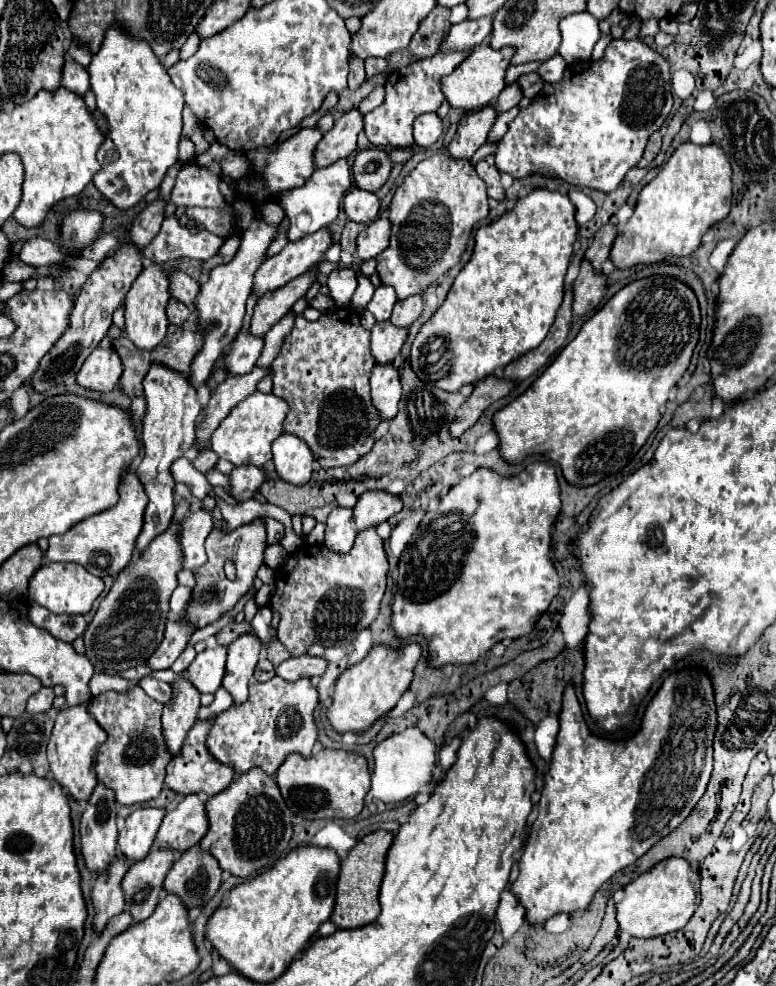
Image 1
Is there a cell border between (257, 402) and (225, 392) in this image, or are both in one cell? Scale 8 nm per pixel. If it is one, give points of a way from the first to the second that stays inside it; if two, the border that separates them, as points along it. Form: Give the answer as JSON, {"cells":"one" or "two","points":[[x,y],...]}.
{"cells":"two","points":[[209,446],[212,433],[230,414],[230,411],[257,390]]}

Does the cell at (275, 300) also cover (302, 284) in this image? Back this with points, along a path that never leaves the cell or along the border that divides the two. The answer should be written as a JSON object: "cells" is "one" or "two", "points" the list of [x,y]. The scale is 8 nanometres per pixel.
{"cells":"one","points":[[290,293]]}

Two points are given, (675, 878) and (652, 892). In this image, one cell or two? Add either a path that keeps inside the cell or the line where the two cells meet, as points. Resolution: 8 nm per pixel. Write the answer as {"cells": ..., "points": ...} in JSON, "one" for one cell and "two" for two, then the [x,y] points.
{"cells":"one","points":[[663,886]]}

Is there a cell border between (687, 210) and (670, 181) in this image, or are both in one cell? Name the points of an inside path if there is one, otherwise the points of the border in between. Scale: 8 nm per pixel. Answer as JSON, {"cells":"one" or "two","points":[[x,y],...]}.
{"cells":"one","points":[[674,198]]}

